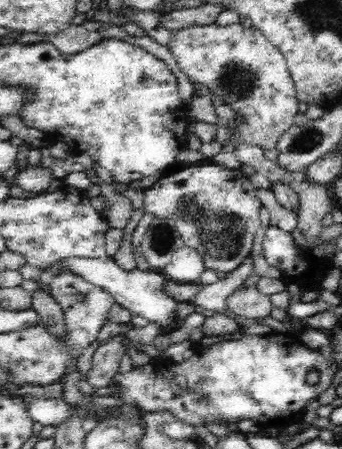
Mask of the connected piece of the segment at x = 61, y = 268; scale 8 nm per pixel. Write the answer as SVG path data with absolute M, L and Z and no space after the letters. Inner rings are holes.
M111 257L102 258L63 258L59 260L55 266L49 268L41 268L42 276L45 279L52 276L59 277L60 274L73 274L74 277L83 278L86 282L101 286L102 289L109 291L112 297L123 306L124 309L147 318L149 322L156 322L163 328L173 328L177 326L179 318L177 317L177 308L179 308L179 301L172 299L163 286L166 284L167 278L163 276L161 271L149 270L141 272L135 269L127 272L121 266L117 266L115 260Z

